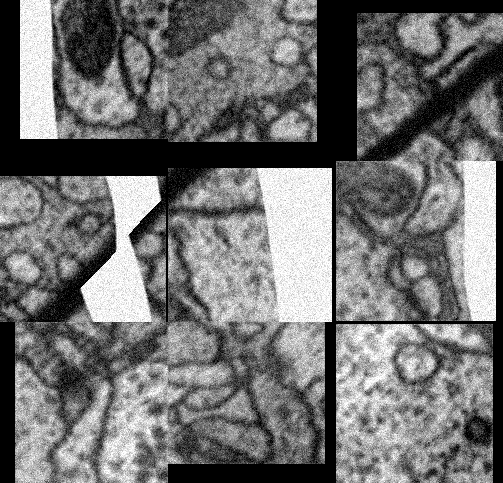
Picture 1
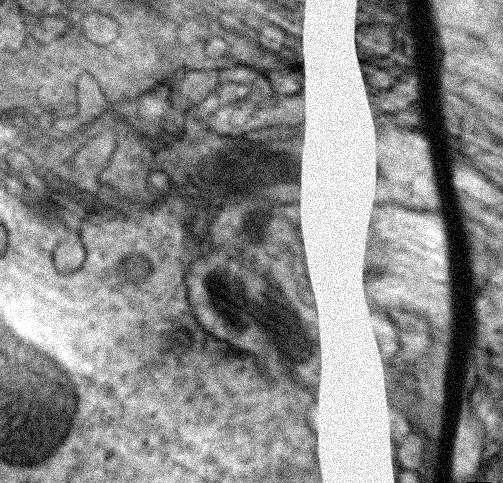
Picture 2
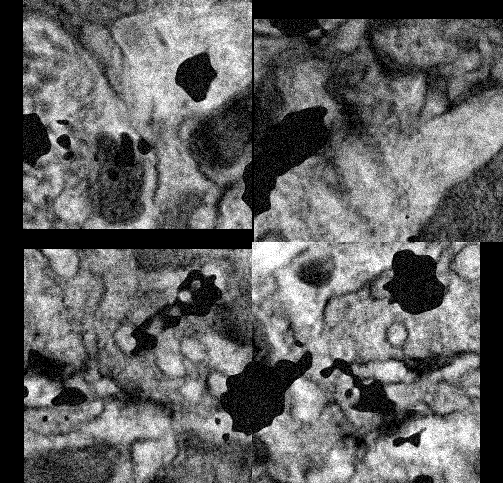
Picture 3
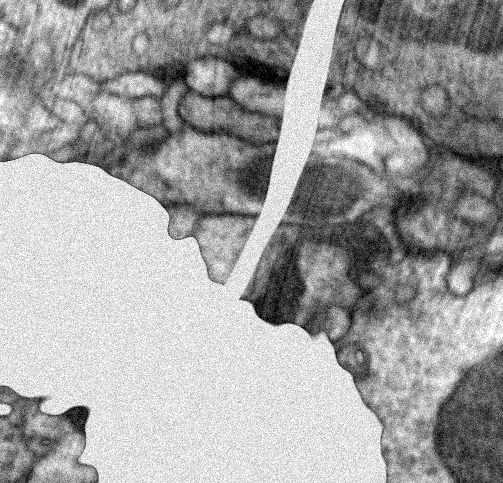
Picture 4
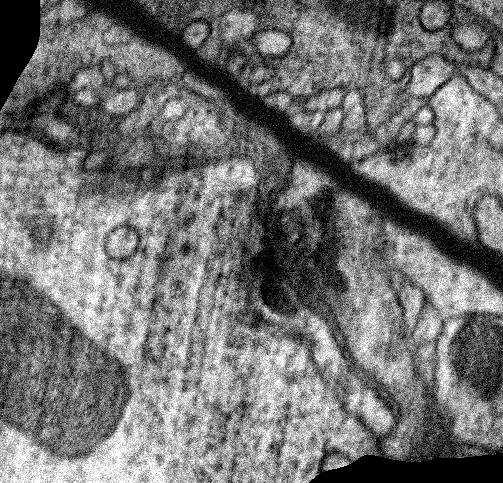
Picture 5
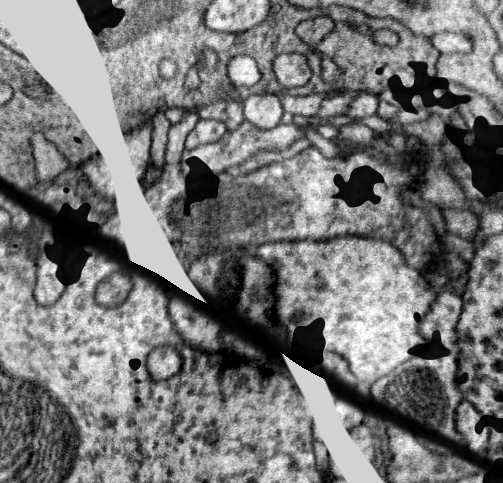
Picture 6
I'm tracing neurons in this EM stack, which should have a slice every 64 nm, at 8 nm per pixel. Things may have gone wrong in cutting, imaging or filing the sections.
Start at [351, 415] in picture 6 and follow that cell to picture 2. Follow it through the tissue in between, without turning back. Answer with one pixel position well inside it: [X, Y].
[396, 424]

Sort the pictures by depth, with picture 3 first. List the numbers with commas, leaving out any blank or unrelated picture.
3, 4, 1, 6, 2, 5

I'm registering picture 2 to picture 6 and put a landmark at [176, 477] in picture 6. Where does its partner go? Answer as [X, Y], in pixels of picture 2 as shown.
[168, 446]

